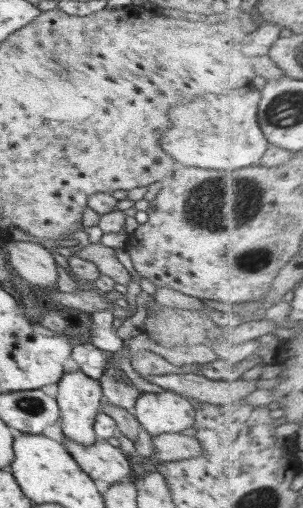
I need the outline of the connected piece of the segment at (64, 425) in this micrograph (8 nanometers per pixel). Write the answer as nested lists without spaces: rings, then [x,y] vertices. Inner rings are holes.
[[[80,370],[63,373],[57,384],[56,406],[60,414],[60,430],[64,438],[74,440],[75,443],[90,445],[97,440],[92,426],[101,400],[101,386],[98,380],[85,376]]]

